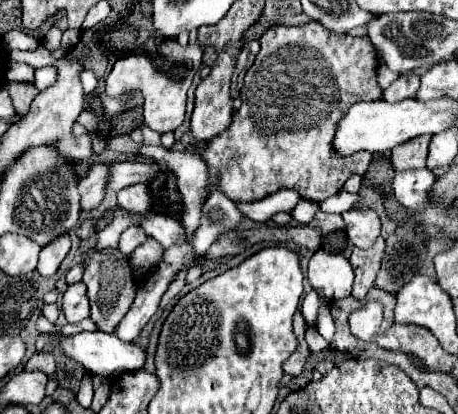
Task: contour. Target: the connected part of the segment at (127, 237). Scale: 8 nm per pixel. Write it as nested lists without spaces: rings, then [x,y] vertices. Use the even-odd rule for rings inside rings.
[[[131,226],[127,228],[121,234],[121,241],[119,241],[119,251],[129,259],[131,257],[131,253],[145,241],[145,239],[149,239],[147,235],[145,235],[145,231],[138,226]]]

